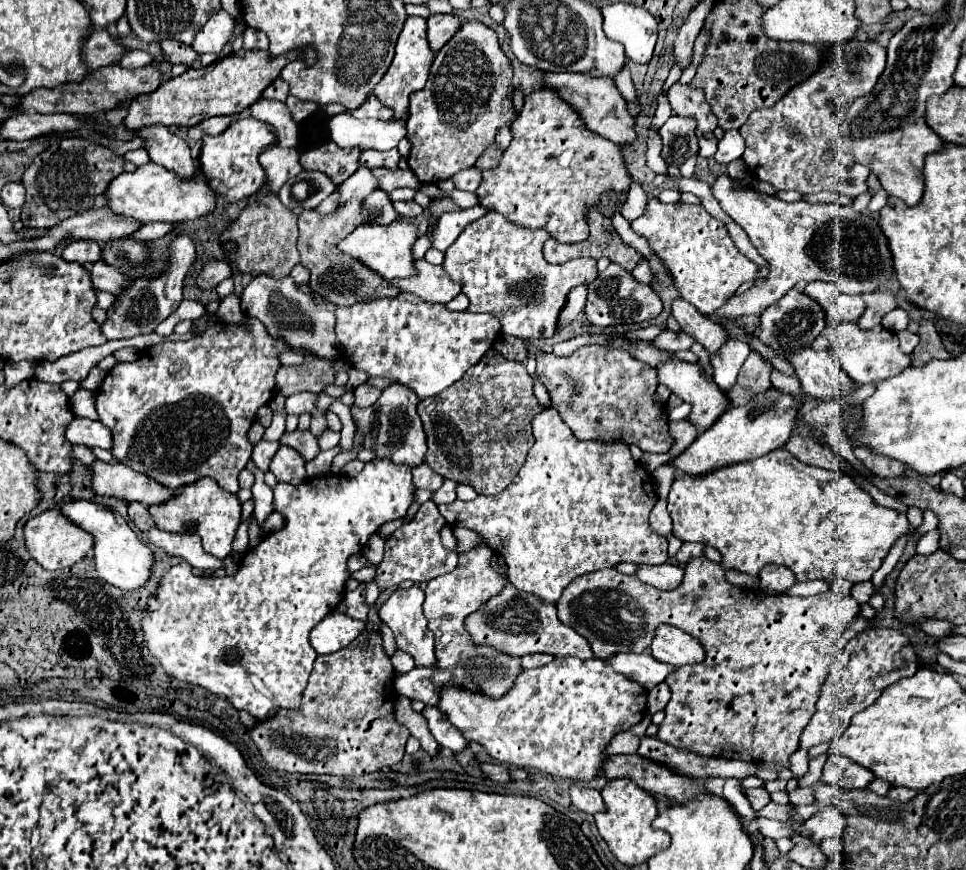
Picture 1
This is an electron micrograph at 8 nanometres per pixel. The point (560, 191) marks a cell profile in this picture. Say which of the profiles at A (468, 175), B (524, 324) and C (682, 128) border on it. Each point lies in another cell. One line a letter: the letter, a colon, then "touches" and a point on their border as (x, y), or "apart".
A: touches (480, 181)
B: touches (517, 224)
C: apart

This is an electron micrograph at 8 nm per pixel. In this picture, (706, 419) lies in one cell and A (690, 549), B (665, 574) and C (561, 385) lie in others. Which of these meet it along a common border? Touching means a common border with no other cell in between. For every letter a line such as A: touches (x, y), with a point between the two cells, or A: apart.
A: apart
B: apart
C: touches (657, 374)

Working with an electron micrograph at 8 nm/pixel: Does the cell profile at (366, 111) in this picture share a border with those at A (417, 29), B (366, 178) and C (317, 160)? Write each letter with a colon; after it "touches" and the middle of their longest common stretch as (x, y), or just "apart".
A: touches (383, 104)
B: apart
C: apart

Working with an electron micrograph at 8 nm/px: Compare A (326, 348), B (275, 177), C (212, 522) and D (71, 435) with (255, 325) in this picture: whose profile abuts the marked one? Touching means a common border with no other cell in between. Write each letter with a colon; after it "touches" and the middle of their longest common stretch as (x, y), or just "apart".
A: touches (270, 333)
B: apart
C: touches (210, 478)
D: touches (108, 430)

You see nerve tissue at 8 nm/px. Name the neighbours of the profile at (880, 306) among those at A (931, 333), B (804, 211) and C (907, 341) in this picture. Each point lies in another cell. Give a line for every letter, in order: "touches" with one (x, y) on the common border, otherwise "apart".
A: apart
B: touches (873, 290)
C: apart

